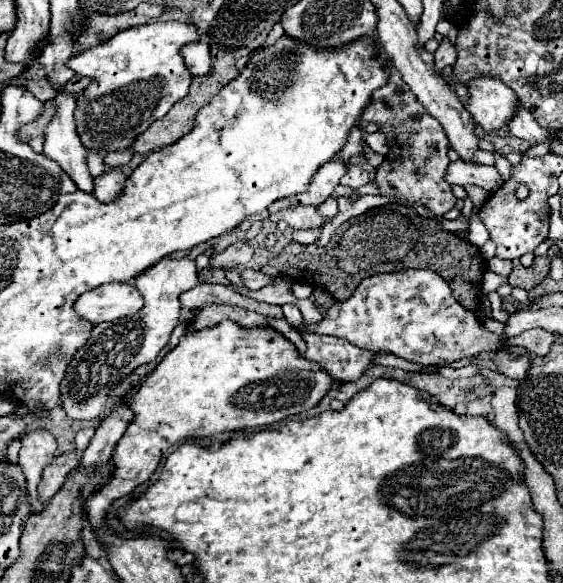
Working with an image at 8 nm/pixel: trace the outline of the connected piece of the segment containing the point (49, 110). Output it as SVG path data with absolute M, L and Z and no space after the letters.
M46 101L44 103L44 111L40 113L40 119L34 119L32 123L26 123L22 129L20 129L20 137L24 141L28 141L36 153L42 153L42 143L44 143L44 127L48 125L48 121L52 119L54 115L54 103L52 101Z

